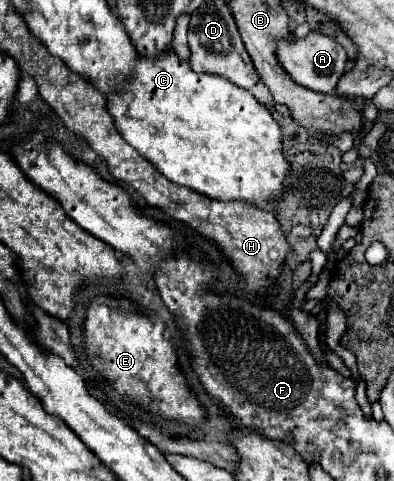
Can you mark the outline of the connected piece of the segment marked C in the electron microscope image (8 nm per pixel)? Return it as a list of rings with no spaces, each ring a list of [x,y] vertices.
[[[175,52],[173,56],[165,56],[165,60],[139,58],[137,72],[125,82],[121,94],[107,100],[107,108],[115,118],[121,136],[167,180],[221,202],[239,200],[259,206],[271,200],[283,200],[283,180],[289,176],[291,168],[283,156],[281,126],[267,106],[259,104],[251,92],[229,84],[229,80],[193,72],[187,62],[175,56]]]

